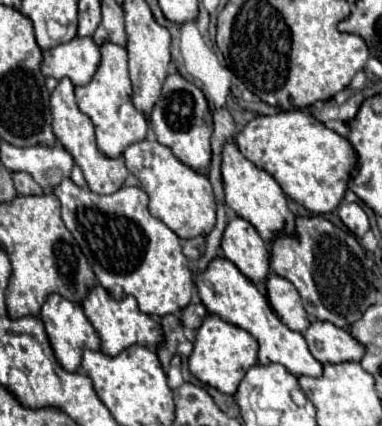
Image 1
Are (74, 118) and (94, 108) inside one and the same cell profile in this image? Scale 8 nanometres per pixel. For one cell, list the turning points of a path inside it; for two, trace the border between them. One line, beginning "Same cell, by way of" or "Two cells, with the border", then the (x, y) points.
Two cells, with the border (75, 87), (76, 103), (80, 111), (87, 115), (90, 121), (92, 121), (92, 125), (94, 125), (98, 149), (106, 157), (123, 157)

